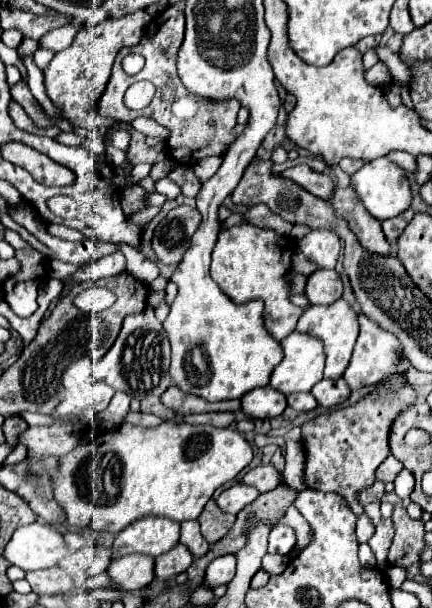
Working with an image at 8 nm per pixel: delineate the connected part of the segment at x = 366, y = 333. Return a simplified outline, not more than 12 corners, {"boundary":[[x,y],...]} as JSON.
{"boundary":[[359,314],[361,334],[343,374],[351,390],[405,374],[397,336]]}

